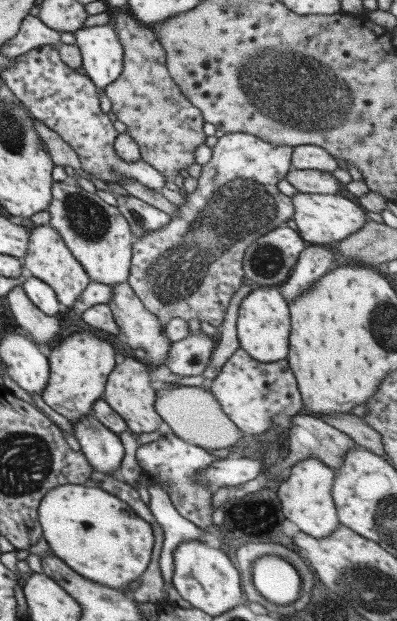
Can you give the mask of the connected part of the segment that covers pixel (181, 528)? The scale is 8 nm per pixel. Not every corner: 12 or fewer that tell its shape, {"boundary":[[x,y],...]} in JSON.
{"boundary":[[147,483],[147,508],[163,529],[158,567],[171,586],[172,552],[204,530],[183,518],[166,491]]}

